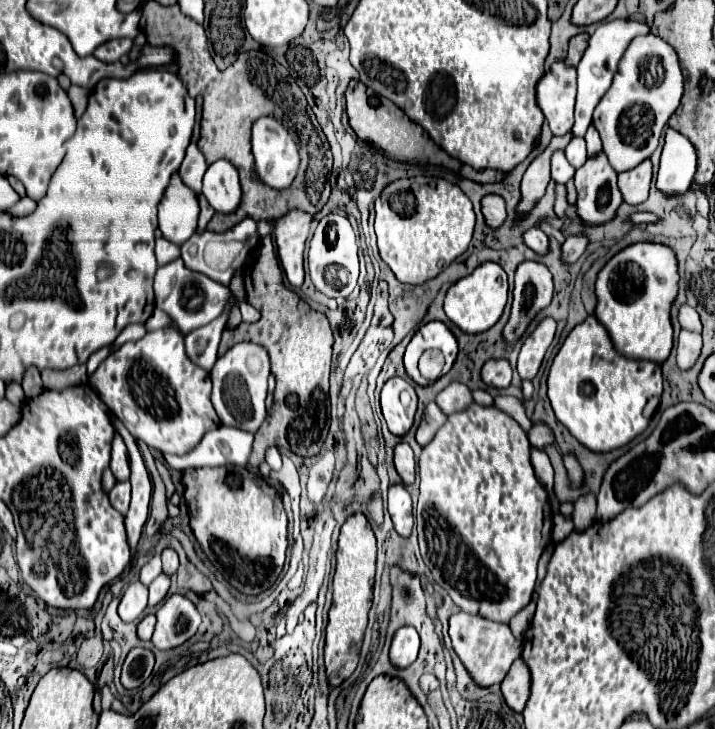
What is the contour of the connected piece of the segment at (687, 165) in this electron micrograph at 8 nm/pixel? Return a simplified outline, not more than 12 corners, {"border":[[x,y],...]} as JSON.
{"border":[[667,129],[657,187],[667,195],[691,187],[697,155]]}

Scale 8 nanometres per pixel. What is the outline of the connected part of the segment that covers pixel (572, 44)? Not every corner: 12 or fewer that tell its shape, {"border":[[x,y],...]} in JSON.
{"border":[[575,35],[569,41],[567,65],[577,65],[589,35]]}

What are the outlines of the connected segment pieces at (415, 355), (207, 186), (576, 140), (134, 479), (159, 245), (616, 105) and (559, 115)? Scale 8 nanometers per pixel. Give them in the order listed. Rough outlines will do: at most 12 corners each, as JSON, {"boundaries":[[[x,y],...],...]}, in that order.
{"boundaries":[[[441,321],[413,335],[405,351],[407,375],[431,383],[417,369],[427,349],[445,355],[445,375],[457,357],[457,339]],[[215,161],[201,193],[216,211],[241,201],[237,169]],[[573,137],[565,147],[567,161],[577,169],[587,161],[585,139]],[[121,431],[129,451],[133,487],[125,515],[127,541],[135,549],[149,515],[151,479],[135,439]],[[159,237],[155,257],[159,265],[179,257],[179,245]],[[635,37],[593,113],[617,173],[679,107],[675,49]],[[555,63],[537,85],[553,135],[573,125],[575,69]]]}

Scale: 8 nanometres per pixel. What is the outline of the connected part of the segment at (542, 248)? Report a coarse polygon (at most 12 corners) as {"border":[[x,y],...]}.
{"border":[[539,227],[529,229],[523,239],[533,251],[547,255],[549,237]]}

